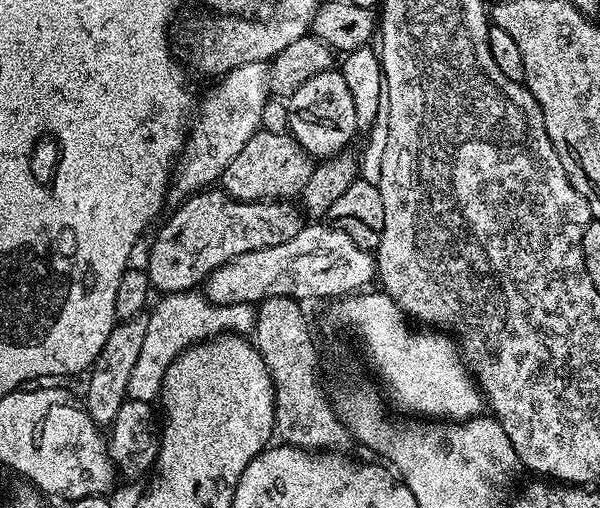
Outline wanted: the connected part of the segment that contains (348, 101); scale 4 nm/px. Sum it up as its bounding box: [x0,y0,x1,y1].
[287,68,358,159]

